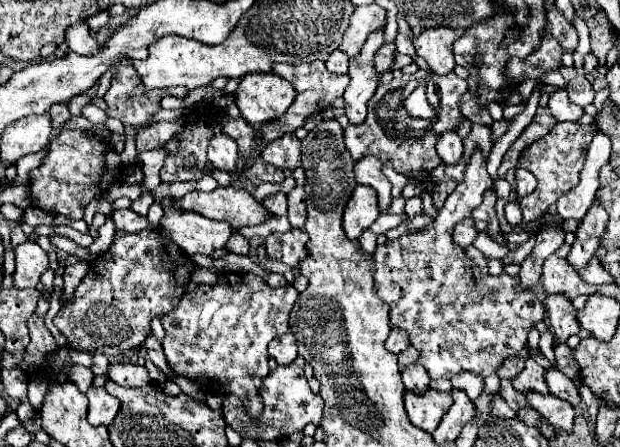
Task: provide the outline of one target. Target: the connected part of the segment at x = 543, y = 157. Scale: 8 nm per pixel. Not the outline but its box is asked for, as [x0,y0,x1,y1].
[496,121,596,235]

